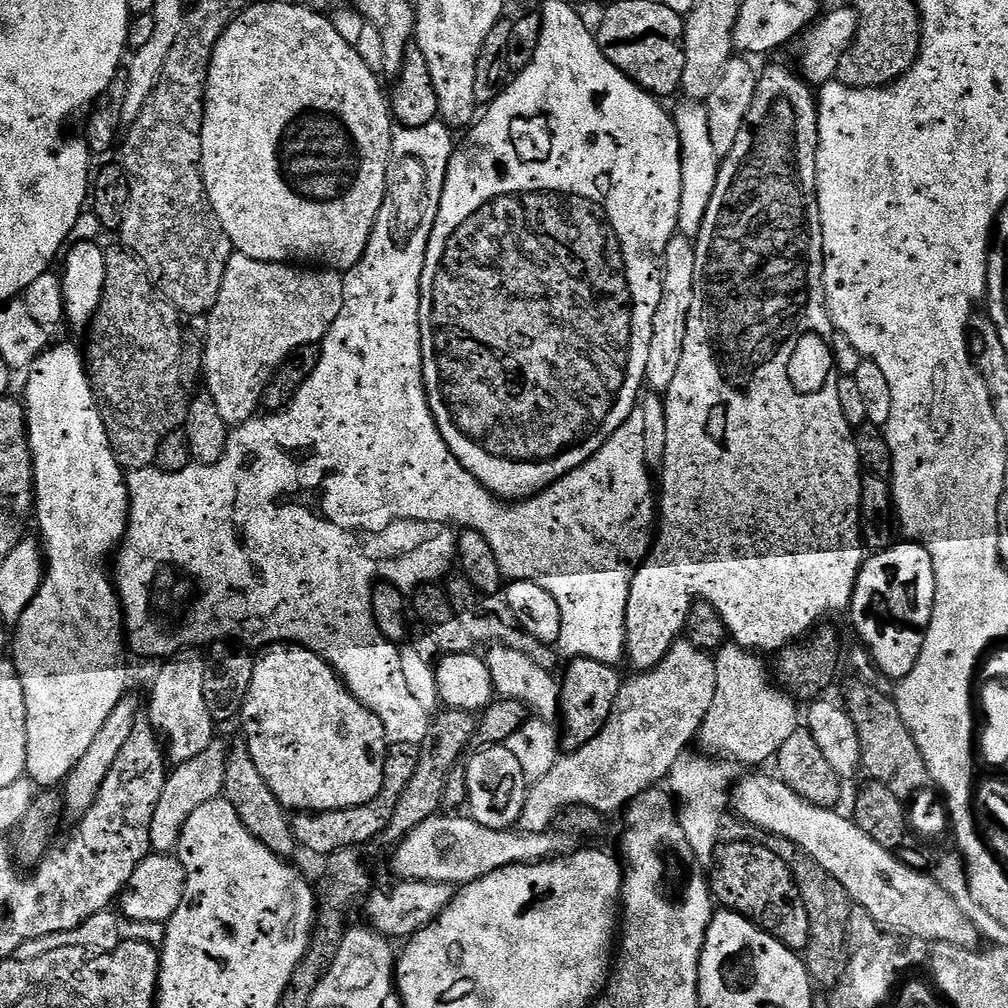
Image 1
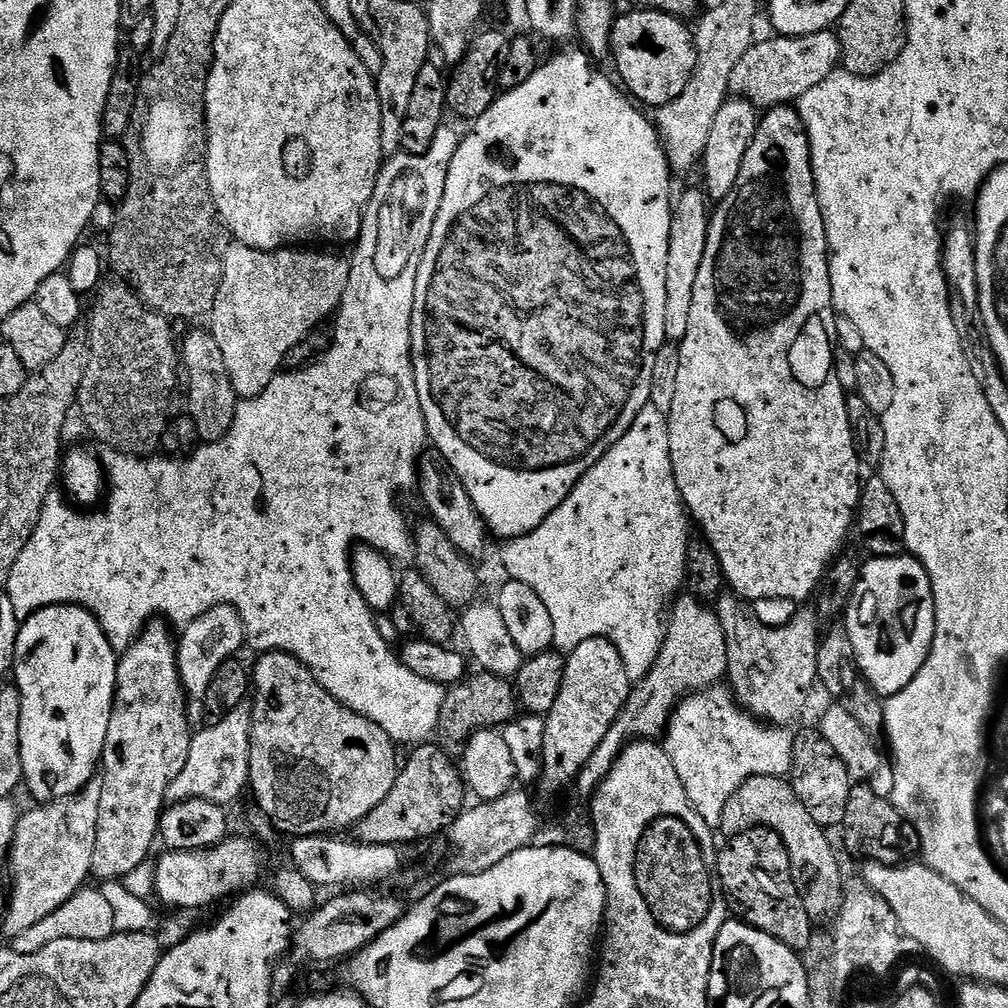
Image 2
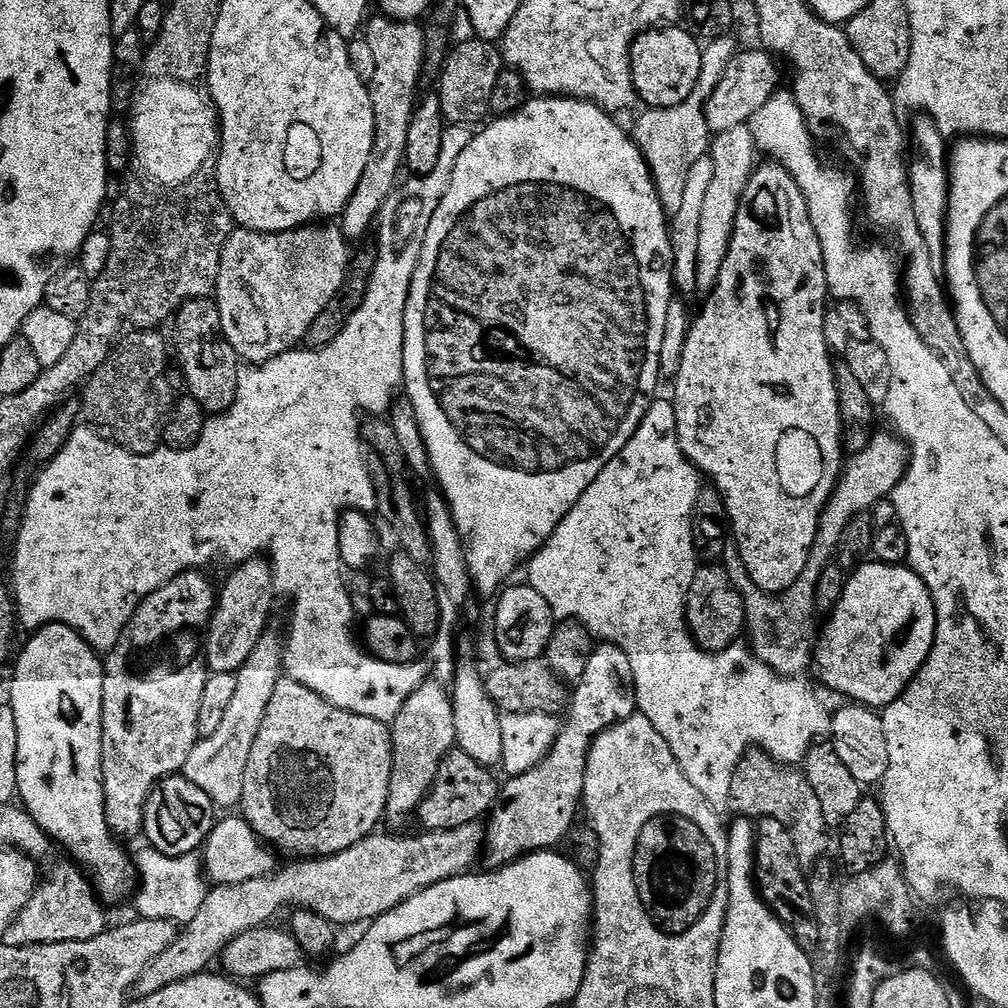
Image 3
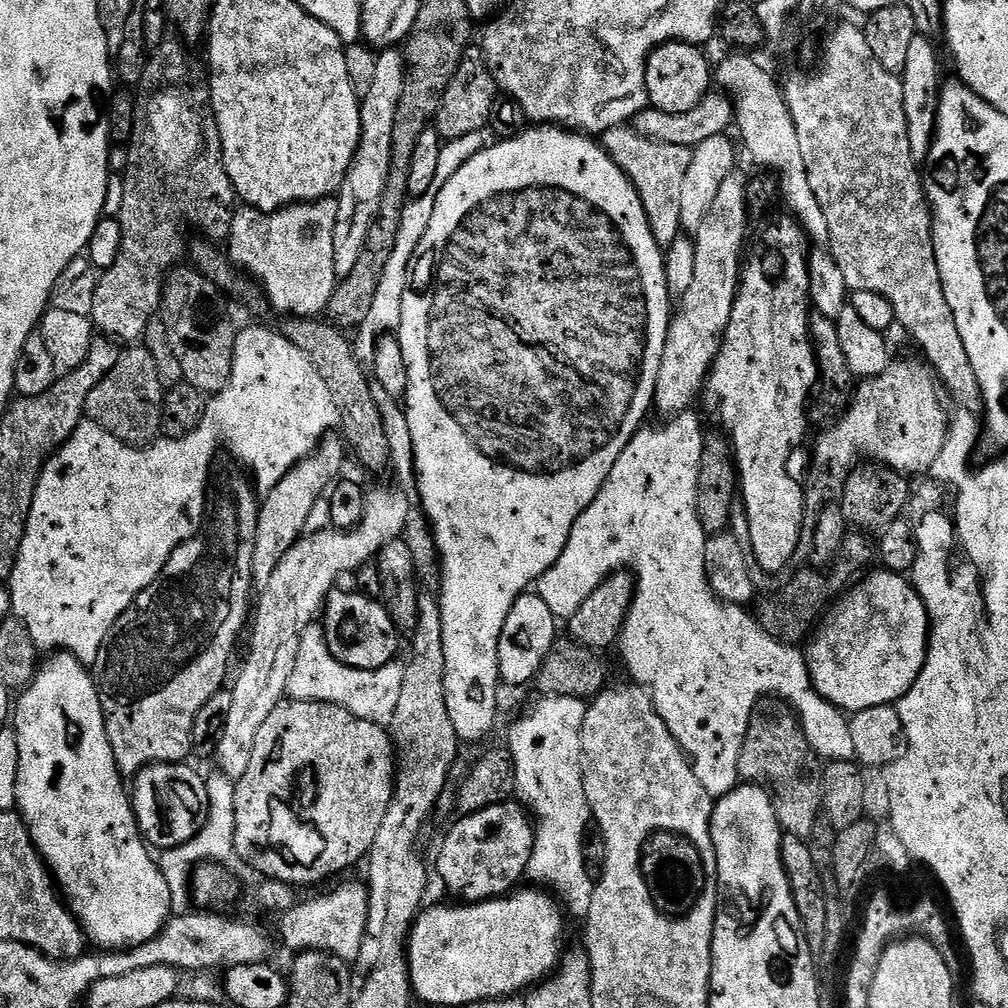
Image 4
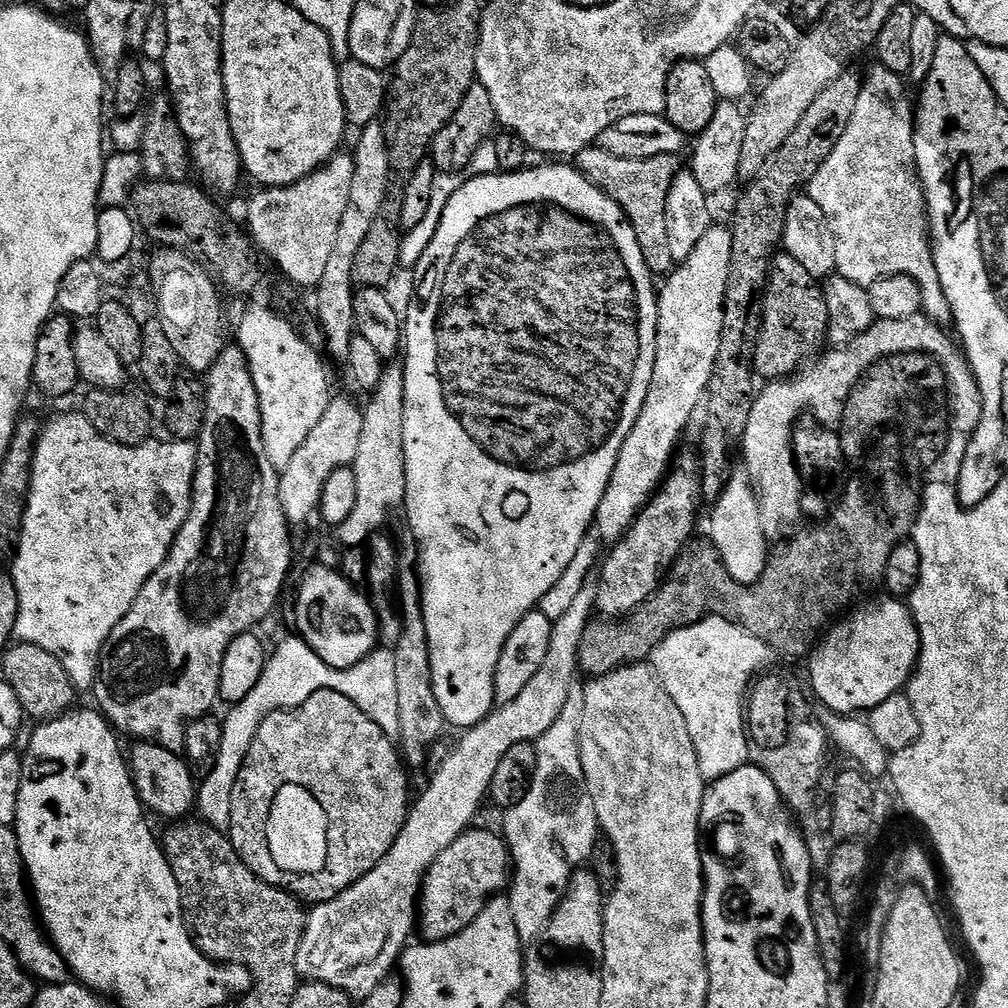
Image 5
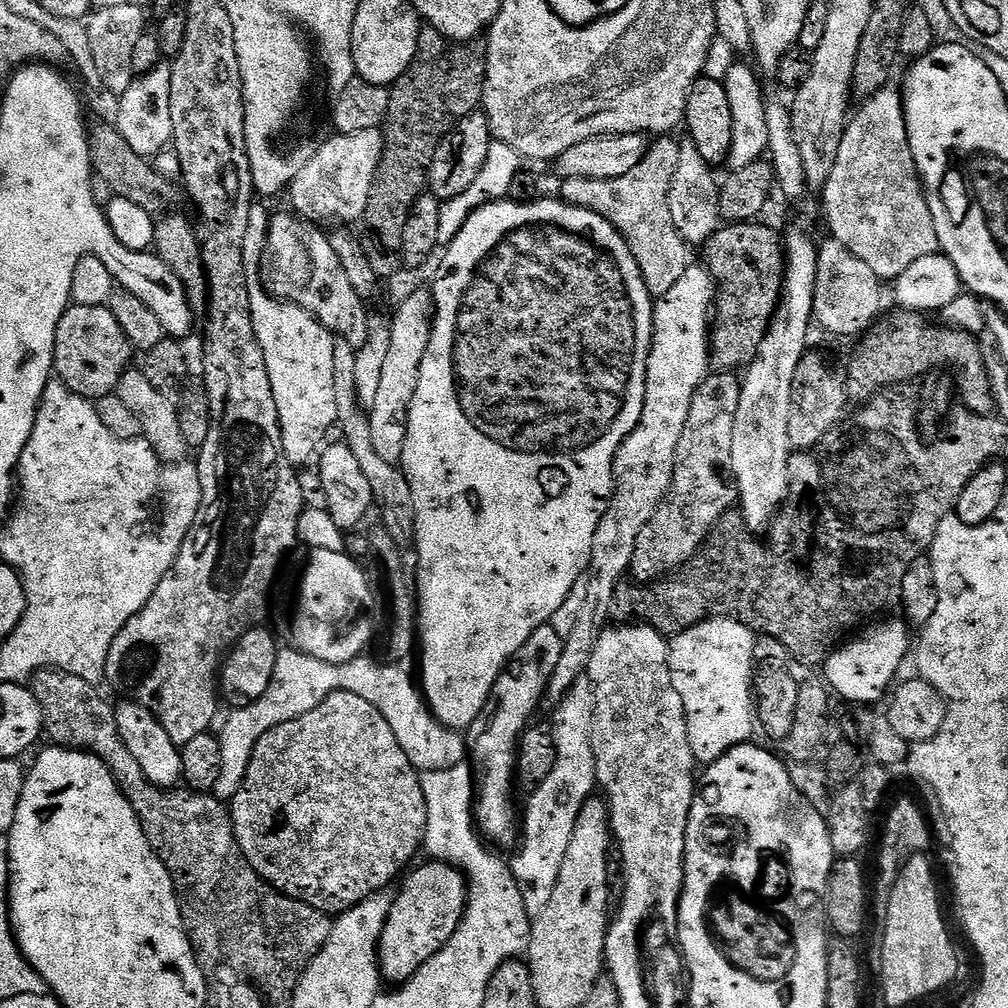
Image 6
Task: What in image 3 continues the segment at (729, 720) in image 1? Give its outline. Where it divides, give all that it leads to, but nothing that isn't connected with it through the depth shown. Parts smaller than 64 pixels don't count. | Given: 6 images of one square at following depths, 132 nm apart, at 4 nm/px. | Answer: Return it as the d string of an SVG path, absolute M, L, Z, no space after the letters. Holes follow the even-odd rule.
M877 431L866 450L855 453L845 463L840 481L836 483L836 491L828 499L828 505L820 515L820 529L812 543L806 570L802 570L800 577L779 594L759 590L743 593L746 632L747 635L752 635L750 647L756 657L766 662L766 666L770 666L779 676L800 678L805 675L807 668L809 671L813 667L814 645L818 640L815 588L819 578L828 564L837 559L846 526L850 526L852 520L871 513L881 500L889 499L909 466L908 445L891 431L888 432Z

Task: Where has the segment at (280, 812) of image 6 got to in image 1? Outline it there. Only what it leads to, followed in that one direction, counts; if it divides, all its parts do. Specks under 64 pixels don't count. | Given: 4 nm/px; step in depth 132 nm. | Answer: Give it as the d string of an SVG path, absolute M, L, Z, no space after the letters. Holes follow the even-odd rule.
M291 642L274 644L265 647L261 652L264 653L258 656L253 666L253 677L250 681L249 692L245 695L244 704L240 708L238 723L240 722L244 727L245 737L243 736L243 739L250 750L250 758L254 758L254 766L258 766L258 774L262 774L262 778L266 778L266 786L270 786L270 790L274 790L274 798L278 798L278 802L284 809L291 810L293 813L295 813L294 811L302 812L301 814L340 811L343 808L370 803L382 789L383 764L390 745L385 736L382 722L358 698L352 696L351 690L344 684L331 664L327 660L323 660L316 652L311 652L301 644Z

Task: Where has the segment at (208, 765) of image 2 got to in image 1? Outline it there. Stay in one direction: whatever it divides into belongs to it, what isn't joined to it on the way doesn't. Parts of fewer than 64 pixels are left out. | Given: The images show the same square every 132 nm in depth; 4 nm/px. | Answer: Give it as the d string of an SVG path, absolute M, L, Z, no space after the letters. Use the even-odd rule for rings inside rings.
M213 742L198 754L198 758L190 758L184 764L177 764L168 773L168 780L162 786L162 798L158 798L158 806L154 806L154 818L150 818L150 842L152 852L156 854L172 854L177 851L182 834L182 826L186 826L186 818L211 800L221 799L226 782L226 762L228 748Z

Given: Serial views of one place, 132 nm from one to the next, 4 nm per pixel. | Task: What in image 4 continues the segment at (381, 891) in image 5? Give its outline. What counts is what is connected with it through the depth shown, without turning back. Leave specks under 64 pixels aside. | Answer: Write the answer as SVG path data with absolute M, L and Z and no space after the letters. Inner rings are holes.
M363 883L344 884L334 892L318 897L317 900L308 900L305 904L303 902L293 904L283 913L282 920L284 920L284 944L288 948L293 948L293 953L326 952L345 962L355 961L362 950L368 921L368 889Z

